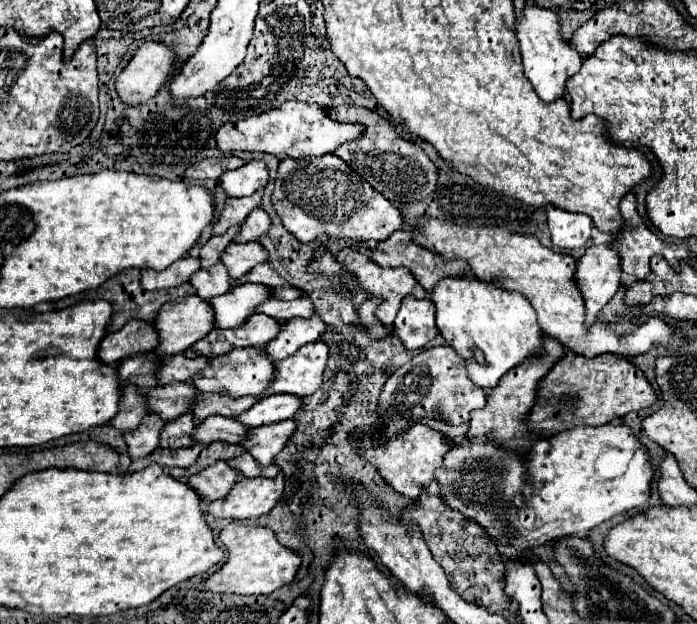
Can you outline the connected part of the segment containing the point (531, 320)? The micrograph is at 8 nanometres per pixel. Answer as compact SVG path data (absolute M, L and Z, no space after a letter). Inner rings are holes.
M448 277L434 287L430 299L436 305L436 325L440 333L464 359L472 383L484 391L494 389L504 373L524 363L528 357L544 353L544 335L536 323L536 311L520 293L508 293L478 279ZM474 349L484 353L484 363L474 359Z

